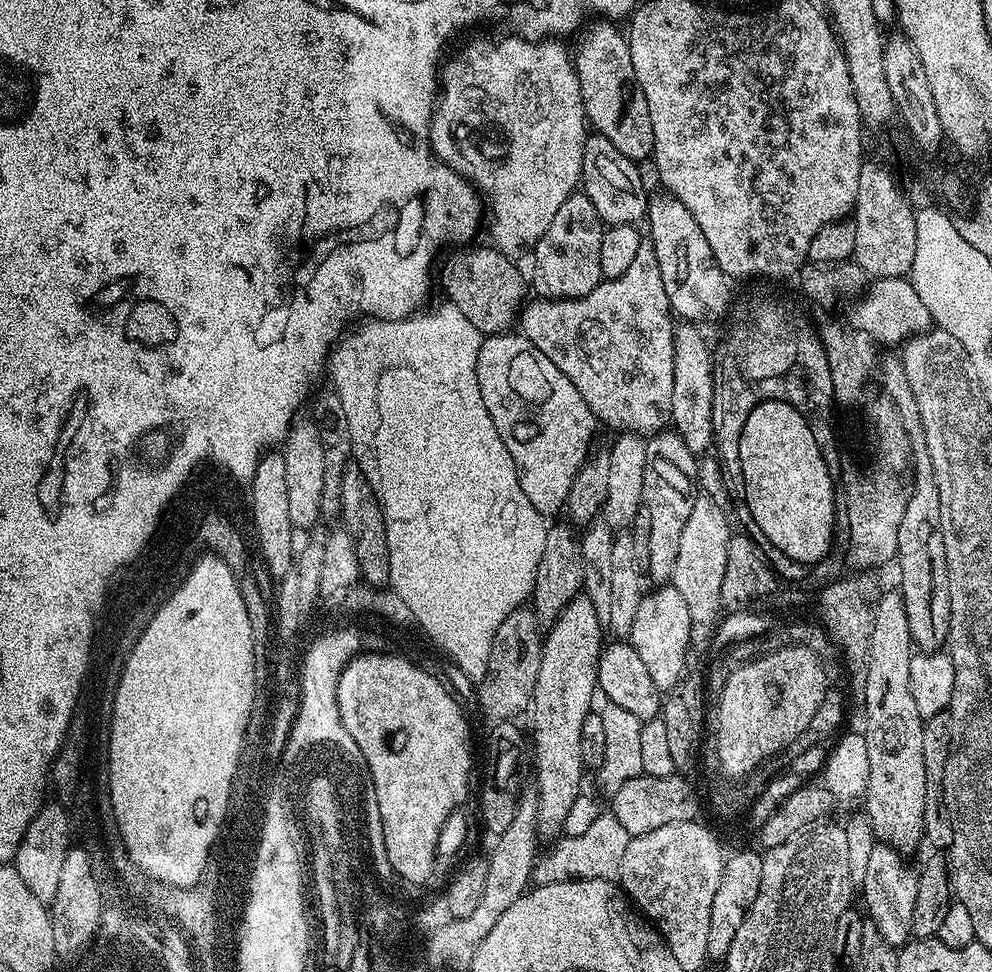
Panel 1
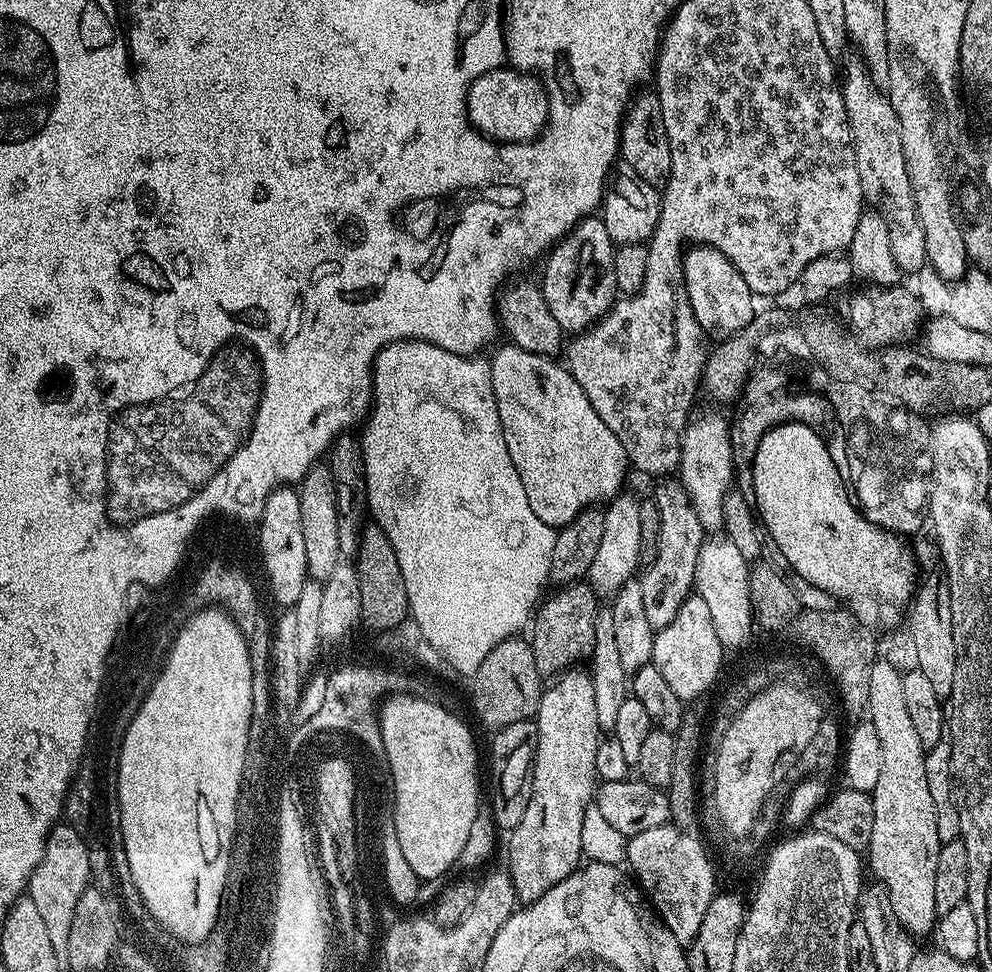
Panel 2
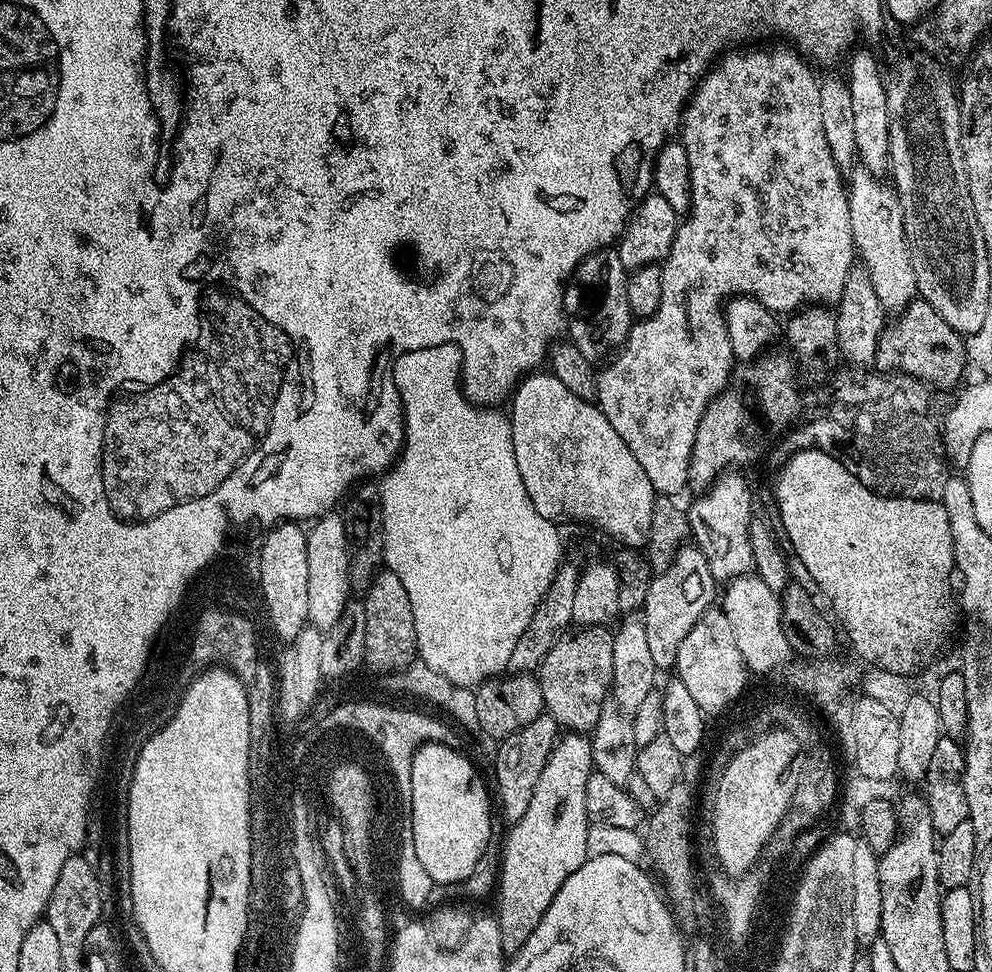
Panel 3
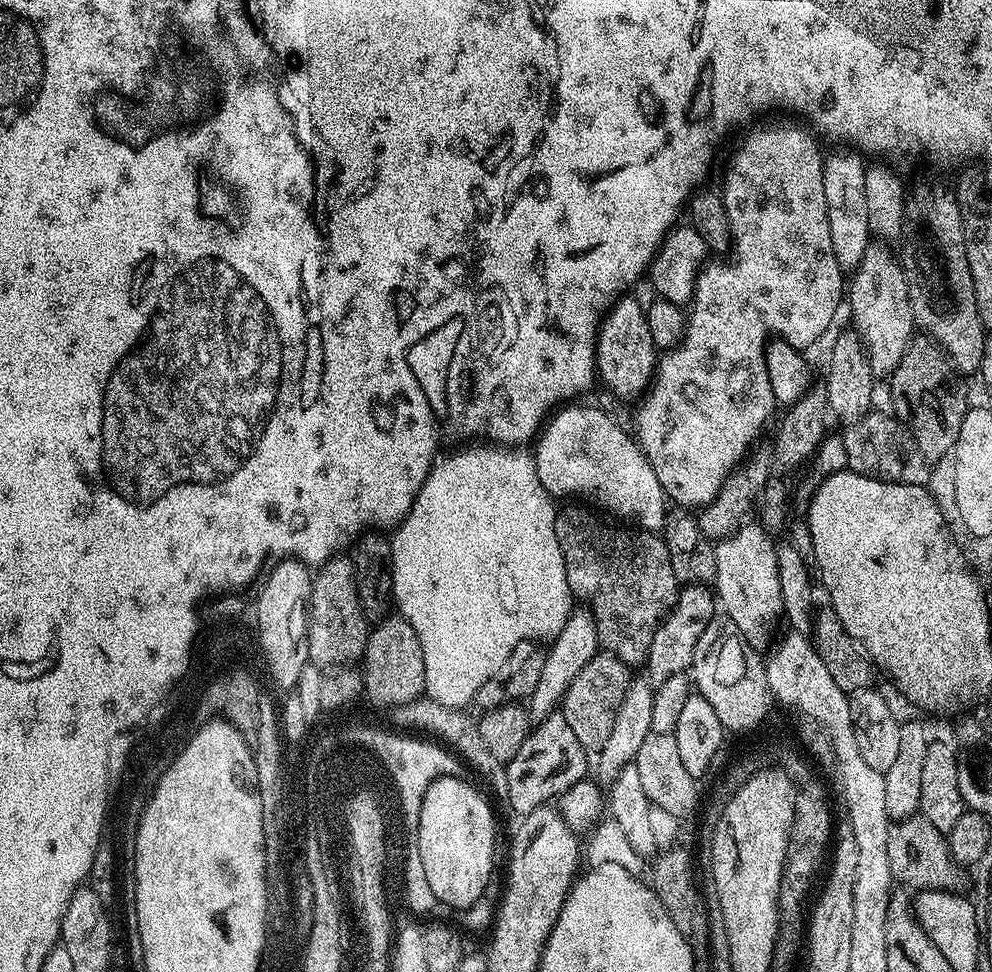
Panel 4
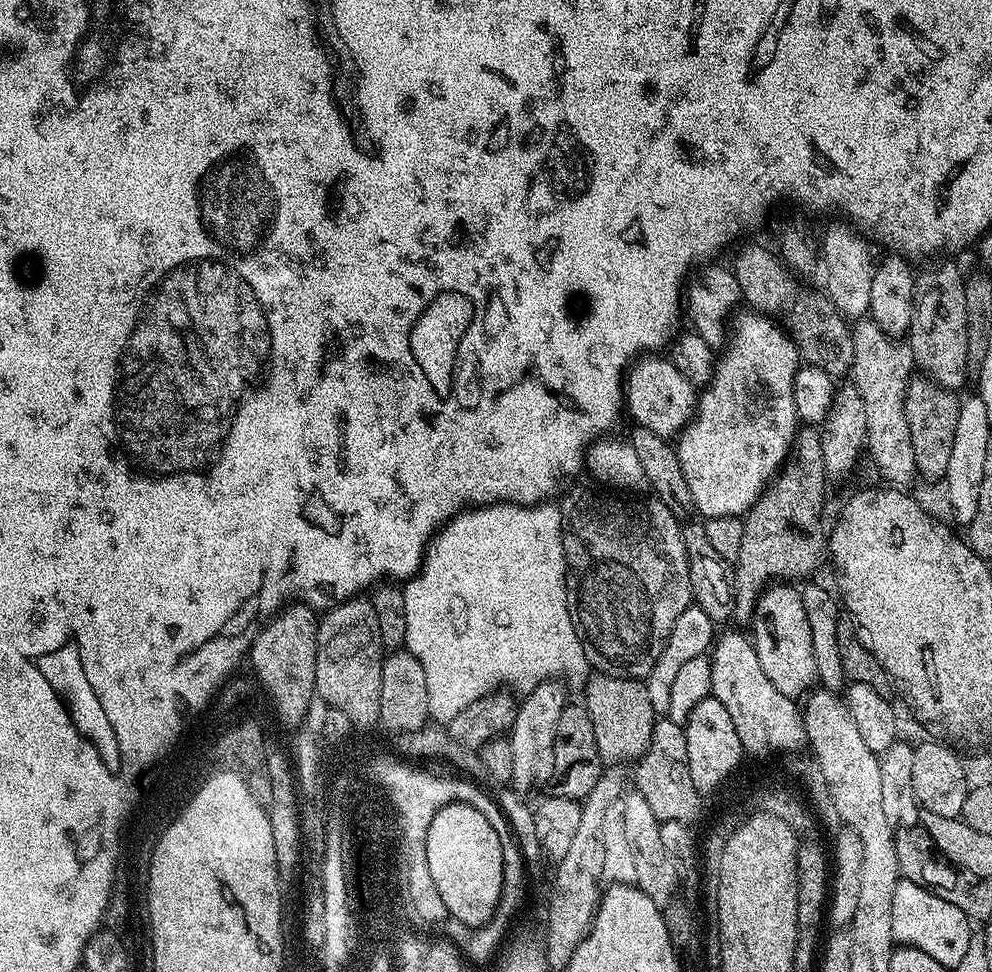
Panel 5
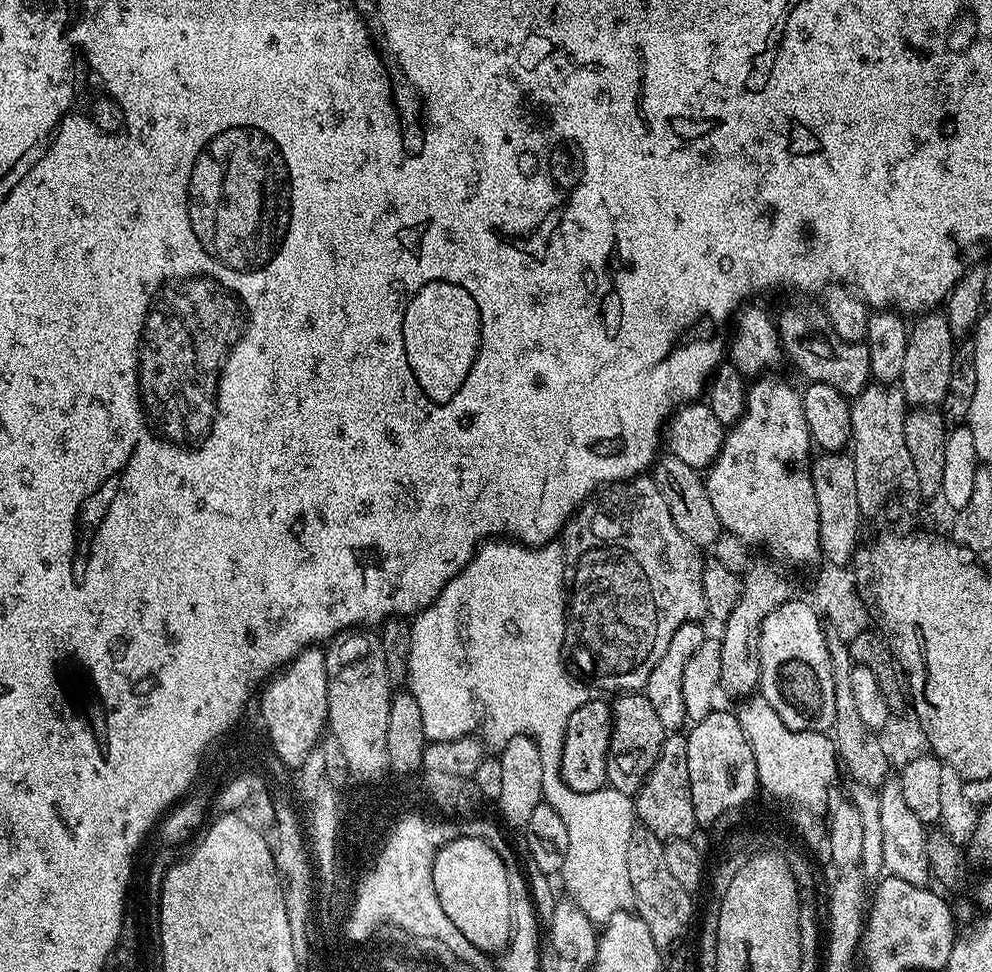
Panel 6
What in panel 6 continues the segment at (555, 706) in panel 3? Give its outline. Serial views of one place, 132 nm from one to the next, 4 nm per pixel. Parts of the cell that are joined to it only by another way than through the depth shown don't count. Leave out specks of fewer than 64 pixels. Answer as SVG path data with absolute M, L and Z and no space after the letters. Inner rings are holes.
M643 691L617 695L612 704L612 737L606 762L610 787L622 794L635 797L656 764L665 735L662 722L658 722L658 713L654 711L654 706L650 706L650 698L646 698Z

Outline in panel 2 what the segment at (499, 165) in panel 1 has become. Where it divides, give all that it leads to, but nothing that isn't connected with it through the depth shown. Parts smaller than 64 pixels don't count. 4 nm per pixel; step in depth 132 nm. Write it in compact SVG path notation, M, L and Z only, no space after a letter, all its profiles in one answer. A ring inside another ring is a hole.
M511 66L482 74L470 86L467 99L468 123L490 140L522 144L537 139L548 123L548 89L543 79L531 72L517 72Z

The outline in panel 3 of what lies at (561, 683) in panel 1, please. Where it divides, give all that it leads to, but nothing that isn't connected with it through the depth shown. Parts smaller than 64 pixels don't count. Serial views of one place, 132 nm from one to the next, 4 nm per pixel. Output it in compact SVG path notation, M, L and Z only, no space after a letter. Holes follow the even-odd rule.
M579 732L561 735L552 748L542 774L530 794L526 814L511 825L508 841L502 844L498 894L494 915L500 922L500 933L505 953L515 953L526 938L534 934L534 926L546 914L554 894L582 866L589 855L586 838L590 821L586 810L586 778L592 767L592 741Z

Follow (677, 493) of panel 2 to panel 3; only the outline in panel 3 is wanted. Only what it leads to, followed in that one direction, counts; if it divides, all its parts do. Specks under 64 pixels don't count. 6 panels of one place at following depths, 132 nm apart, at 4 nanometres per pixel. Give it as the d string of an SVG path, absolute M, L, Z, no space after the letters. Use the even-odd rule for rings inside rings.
M681 546L670 566L666 566L666 570L655 573L649 579L646 598L642 605L642 619L646 626L648 648L650 655L654 657L656 669L675 669L678 646L682 646L682 638L686 638L686 634L694 630L694 626L704 617L705 612L713 607L715 600L712 599L715 596L717 599L718 581L710 574L710 566L702 550L695 546Z

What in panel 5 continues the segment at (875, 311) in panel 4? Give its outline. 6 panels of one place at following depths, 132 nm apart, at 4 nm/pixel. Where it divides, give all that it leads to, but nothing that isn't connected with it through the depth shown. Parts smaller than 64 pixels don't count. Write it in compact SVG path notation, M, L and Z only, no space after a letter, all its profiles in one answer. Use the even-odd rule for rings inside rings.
M865 318L851 329L852 345L854 346L854 362L850 373L851 383L862 394L866 402L866 445L867 455L872 455L874 463L880 467L882 475L888 479L892 486L908 486L912 479L917 479L918 473L914 462L914 446L910 442L910 426L906 422L906 390L908 381L914 376L914 361L912 347L901 342L895 336L887 336L871 318Z

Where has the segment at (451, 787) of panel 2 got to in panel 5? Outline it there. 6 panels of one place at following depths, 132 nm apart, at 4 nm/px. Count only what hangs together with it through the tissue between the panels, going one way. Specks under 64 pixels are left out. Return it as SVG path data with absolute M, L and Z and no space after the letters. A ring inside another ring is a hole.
M450 803L437 812L432 824L427 825L423 838L430 875L434 878L434 886L438 886L438 894L442 894L449 917L464 922L466 926L482 927L495 914L503 888L502 842L493 827L474 806Z

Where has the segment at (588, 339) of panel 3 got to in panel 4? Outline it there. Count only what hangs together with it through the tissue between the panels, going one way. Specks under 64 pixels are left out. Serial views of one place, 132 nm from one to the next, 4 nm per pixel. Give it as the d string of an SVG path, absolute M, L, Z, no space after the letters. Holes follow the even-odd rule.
M632 294L621 295L601 319L600 330L596 334L596 371L599 383L621 400L635 401L648 391L656 374L657 363L658 349L654 338L650 338L650 322L645 305L640 305Z

